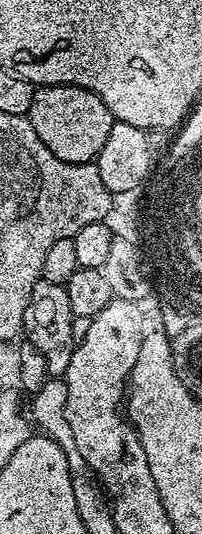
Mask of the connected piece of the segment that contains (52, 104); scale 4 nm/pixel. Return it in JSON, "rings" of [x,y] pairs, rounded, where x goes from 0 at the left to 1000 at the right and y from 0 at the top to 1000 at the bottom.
{"rings":[[[208,159],[168,165],[153,208],[134,213],[173,253],[292,298],[332,305],[455,303],[530,262],[559,236],[550,208],[450,170],[366,159]]]}

